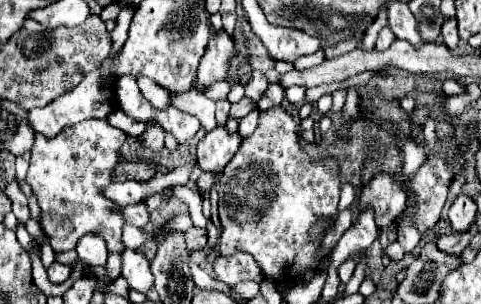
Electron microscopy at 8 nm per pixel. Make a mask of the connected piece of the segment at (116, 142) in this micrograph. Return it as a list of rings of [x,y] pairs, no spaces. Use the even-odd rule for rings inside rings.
[[[84,120],[80,124],[64,128],[56,138],[46,138],[44,134],[36,134],[36,142],[32,148],[32,160],[30,170],[26,176],[26,182],[32,186],[34,196],[38,198],[38,204],[42,208],[42,228],[50,236],[50,244],[56,252],[74,250],[78,240],[86,234],[100,234],[108,246],[110,252],[122,252],[122,226],[126,224],[122,208],[118,202],[108,200],[104,196],[104,188],[114,182],[114,172],[120,162],[120,148],[126,142],[128,134],[120,128],[114,128],[108,120]]]

